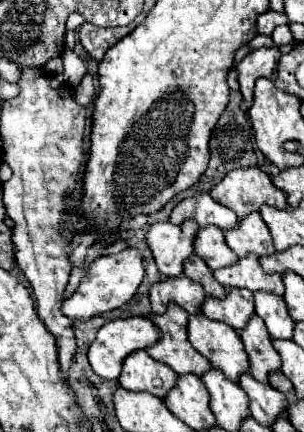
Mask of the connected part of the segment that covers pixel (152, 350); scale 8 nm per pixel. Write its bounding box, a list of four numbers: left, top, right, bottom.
[143,303,211,375]

